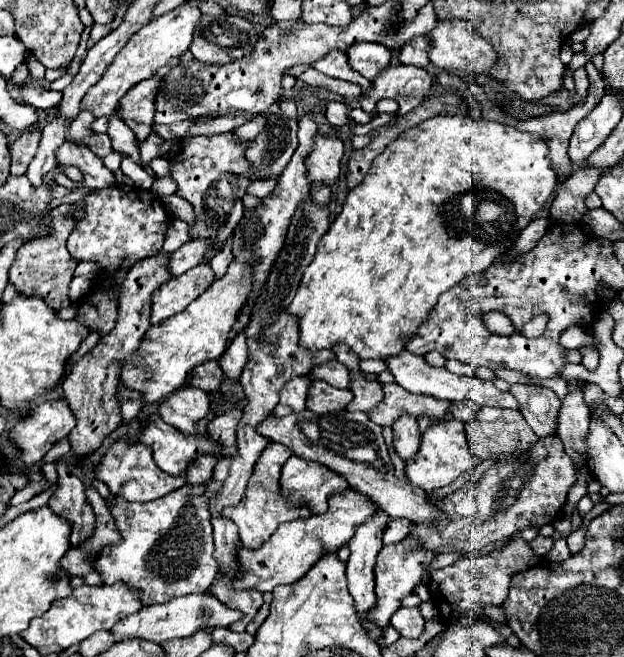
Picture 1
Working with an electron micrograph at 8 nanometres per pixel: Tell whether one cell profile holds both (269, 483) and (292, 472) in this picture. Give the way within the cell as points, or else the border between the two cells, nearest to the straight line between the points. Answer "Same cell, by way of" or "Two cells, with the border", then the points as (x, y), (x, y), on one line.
Two cells, with the border (294, 454), (283, 465), (280, 478), (281, 491), (285, 493), (292, 506), (309, 506), (314, 514)

